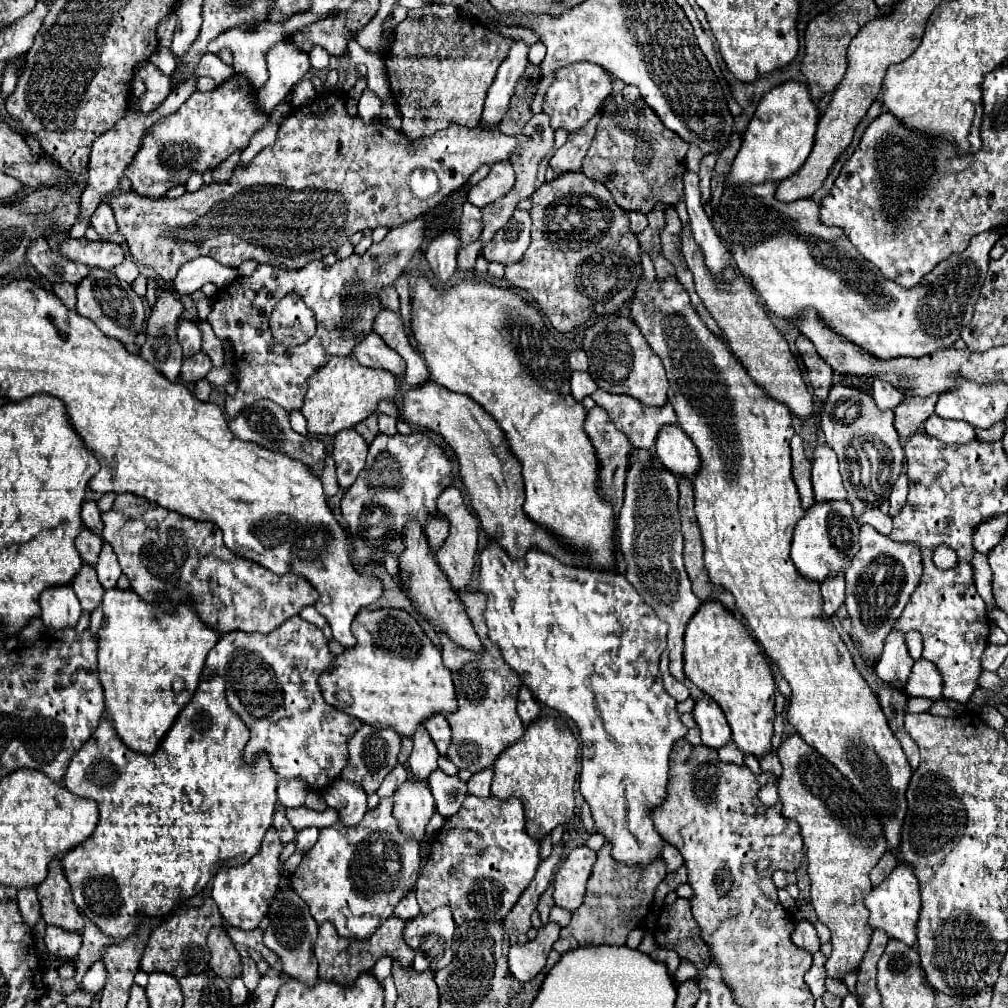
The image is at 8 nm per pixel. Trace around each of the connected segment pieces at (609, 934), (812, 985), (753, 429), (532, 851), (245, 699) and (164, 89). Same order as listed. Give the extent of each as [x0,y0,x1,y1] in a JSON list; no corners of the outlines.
[[561,843,667,947],[805,951,827,997],[629,275,911,857],[415,795,541,925],[205,617,361,789],[135,61,171,113]]

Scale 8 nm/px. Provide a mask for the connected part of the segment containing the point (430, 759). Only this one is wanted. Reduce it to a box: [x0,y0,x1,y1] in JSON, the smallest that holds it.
[409,725,439,779]

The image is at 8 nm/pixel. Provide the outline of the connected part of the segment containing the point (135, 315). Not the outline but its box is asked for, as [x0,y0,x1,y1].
[77,267,147,343]

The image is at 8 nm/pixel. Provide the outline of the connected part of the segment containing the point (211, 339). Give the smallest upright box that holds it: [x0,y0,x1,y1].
[199,321,225,369]

